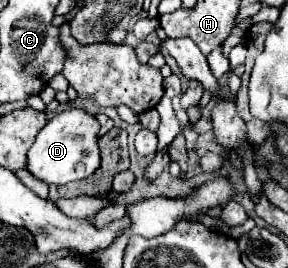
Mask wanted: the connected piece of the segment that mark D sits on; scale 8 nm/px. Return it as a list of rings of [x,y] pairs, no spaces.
[[[65,110],[49,120],[37,134],[37,140],[27,152],[27,170],[41,182],[47,184],[67,184],[73,180],[83,180],[97,170],[97,120],[85,110]]]

